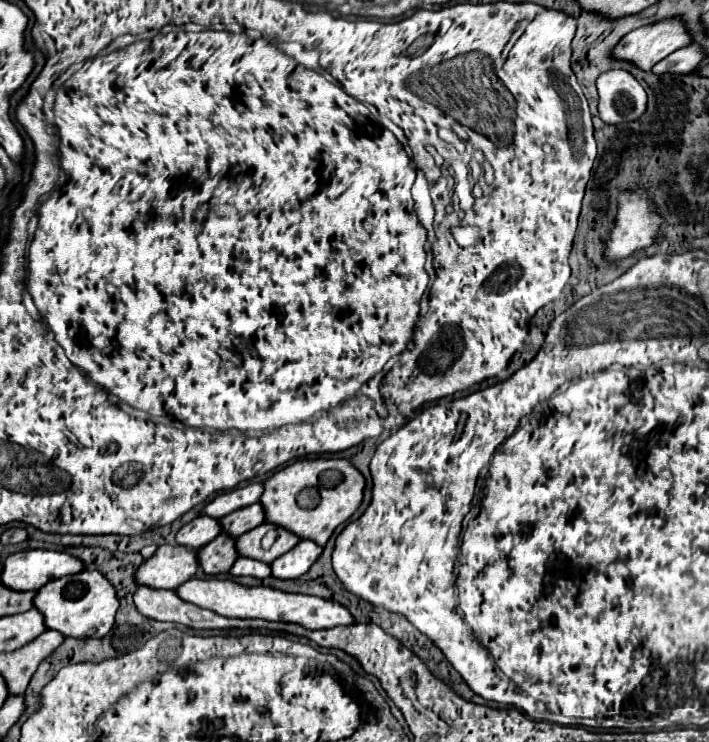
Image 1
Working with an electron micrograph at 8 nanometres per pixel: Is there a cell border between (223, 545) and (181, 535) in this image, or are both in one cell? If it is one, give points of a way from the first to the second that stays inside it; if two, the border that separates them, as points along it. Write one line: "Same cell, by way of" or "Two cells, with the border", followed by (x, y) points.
Two cells, with the border (196, 551), (200, 548), (203, 548), (205, 545), (208, 545), (212, 540), (215, 540), (216, 536), (219, 536), (221, 531)

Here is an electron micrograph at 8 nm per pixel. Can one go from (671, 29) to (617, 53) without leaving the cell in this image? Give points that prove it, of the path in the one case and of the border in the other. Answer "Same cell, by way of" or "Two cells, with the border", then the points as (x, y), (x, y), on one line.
Same cell, by way of (648, 38)

